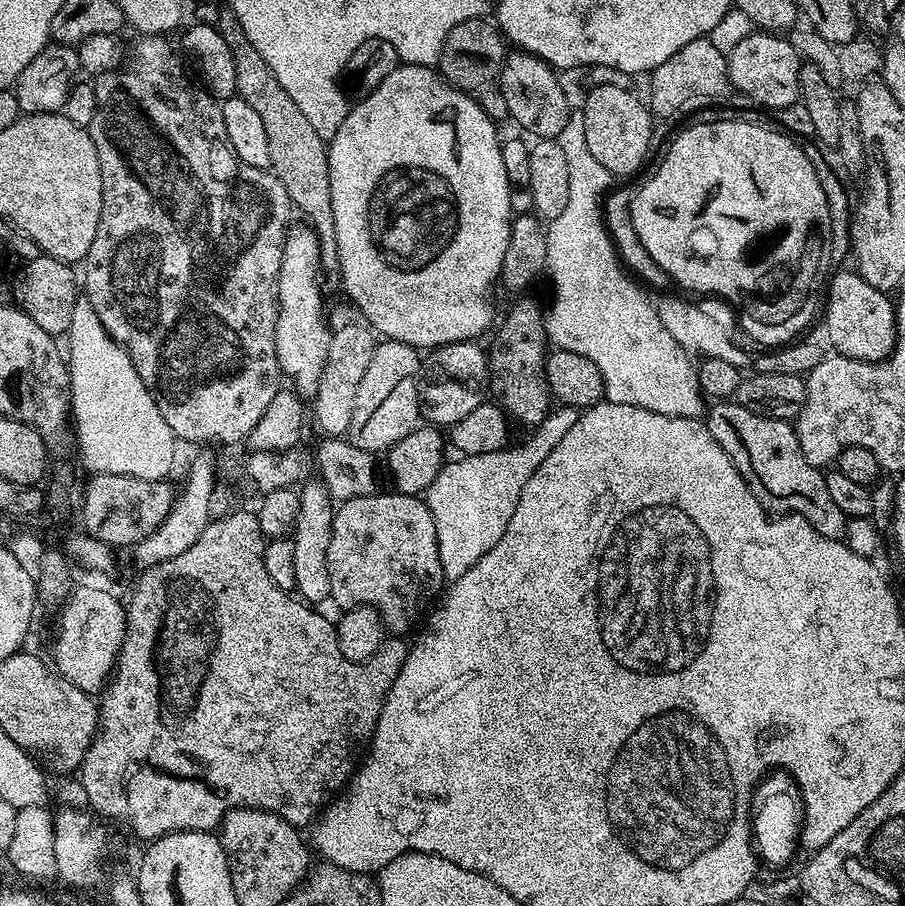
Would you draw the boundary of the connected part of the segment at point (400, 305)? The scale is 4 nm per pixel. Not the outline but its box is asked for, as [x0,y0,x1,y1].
[328,63,514,350]

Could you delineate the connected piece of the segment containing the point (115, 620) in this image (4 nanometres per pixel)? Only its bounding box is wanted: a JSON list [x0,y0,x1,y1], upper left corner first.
[52,586,128,694]

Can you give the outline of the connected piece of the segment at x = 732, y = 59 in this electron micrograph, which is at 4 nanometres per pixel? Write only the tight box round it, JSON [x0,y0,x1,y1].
[727,30,802,110]

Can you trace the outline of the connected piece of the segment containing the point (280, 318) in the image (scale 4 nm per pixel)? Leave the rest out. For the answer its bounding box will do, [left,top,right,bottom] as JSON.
[274,226,332,398]

